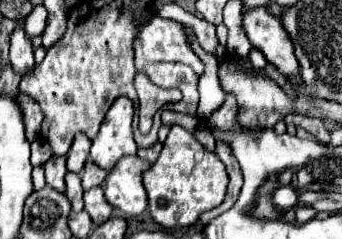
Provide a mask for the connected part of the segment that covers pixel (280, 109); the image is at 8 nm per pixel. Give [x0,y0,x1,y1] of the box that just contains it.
[218,67,295,129]

